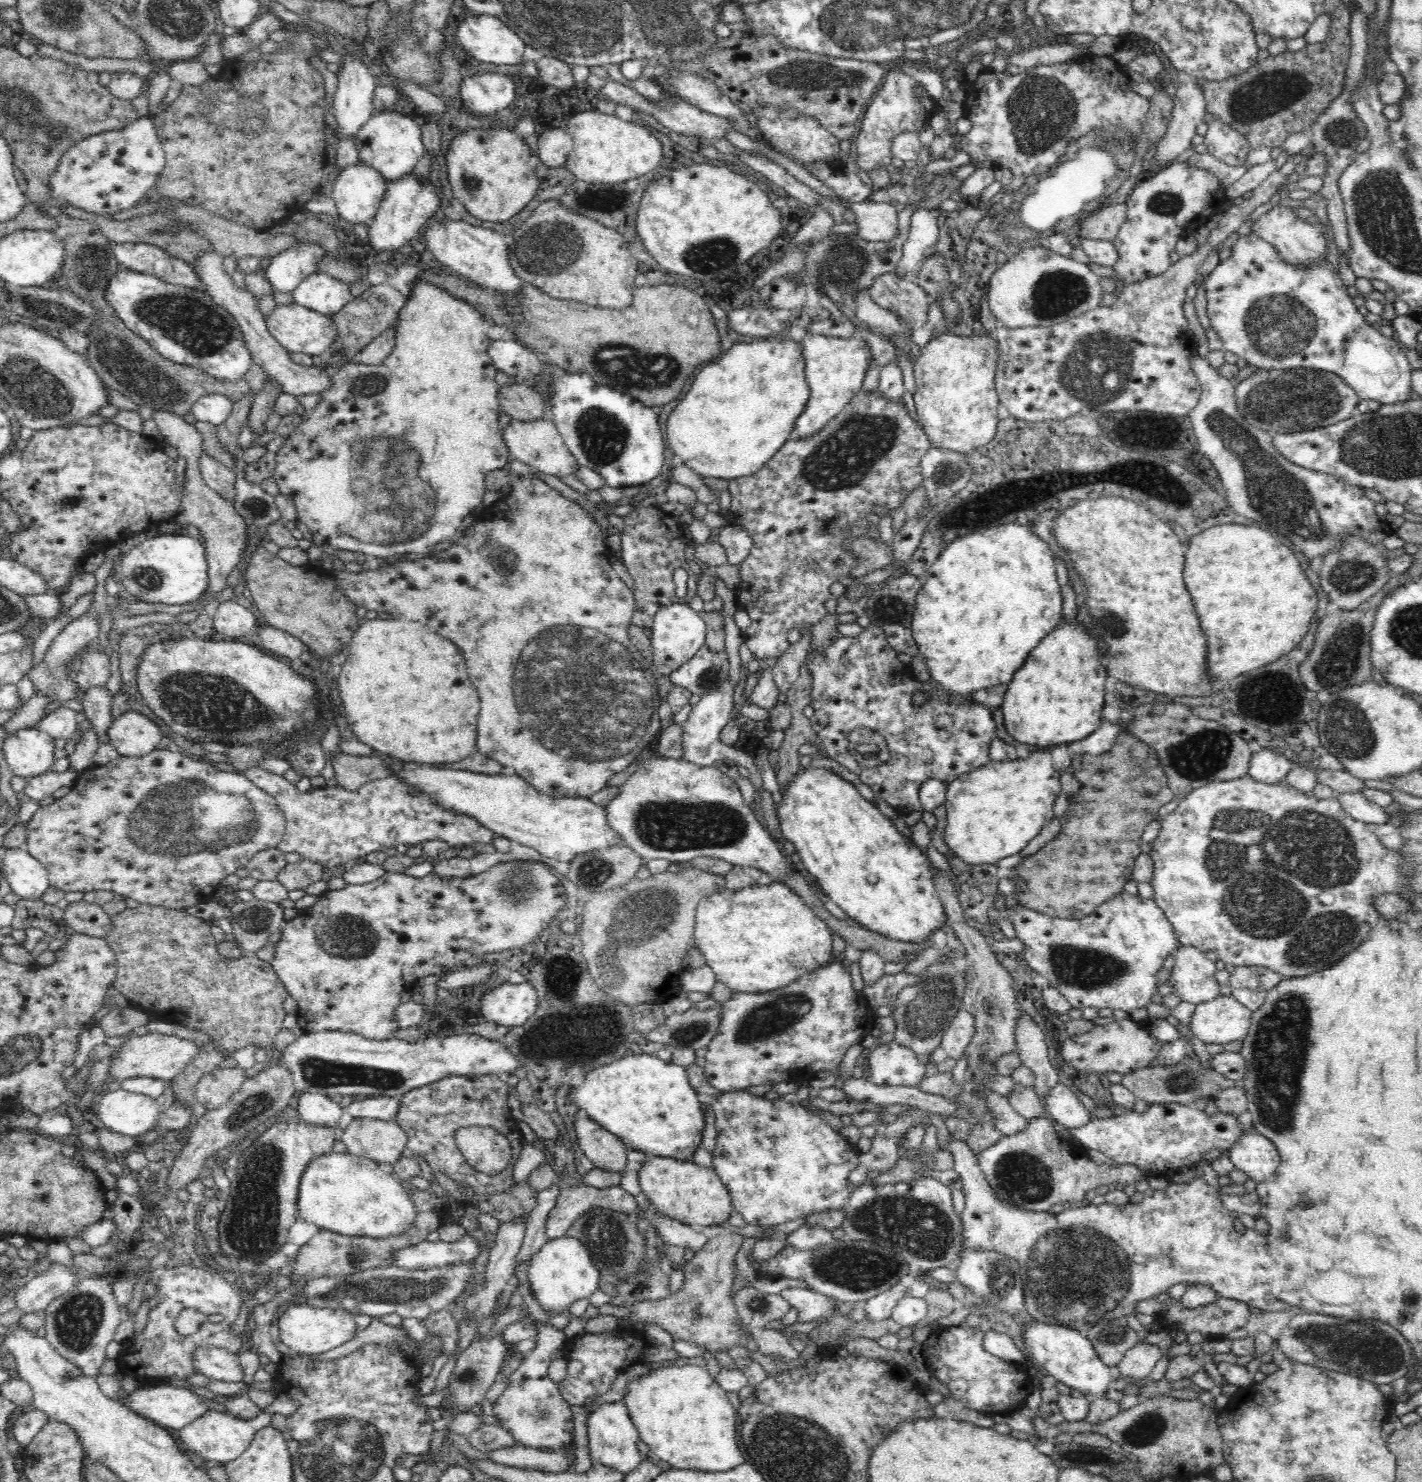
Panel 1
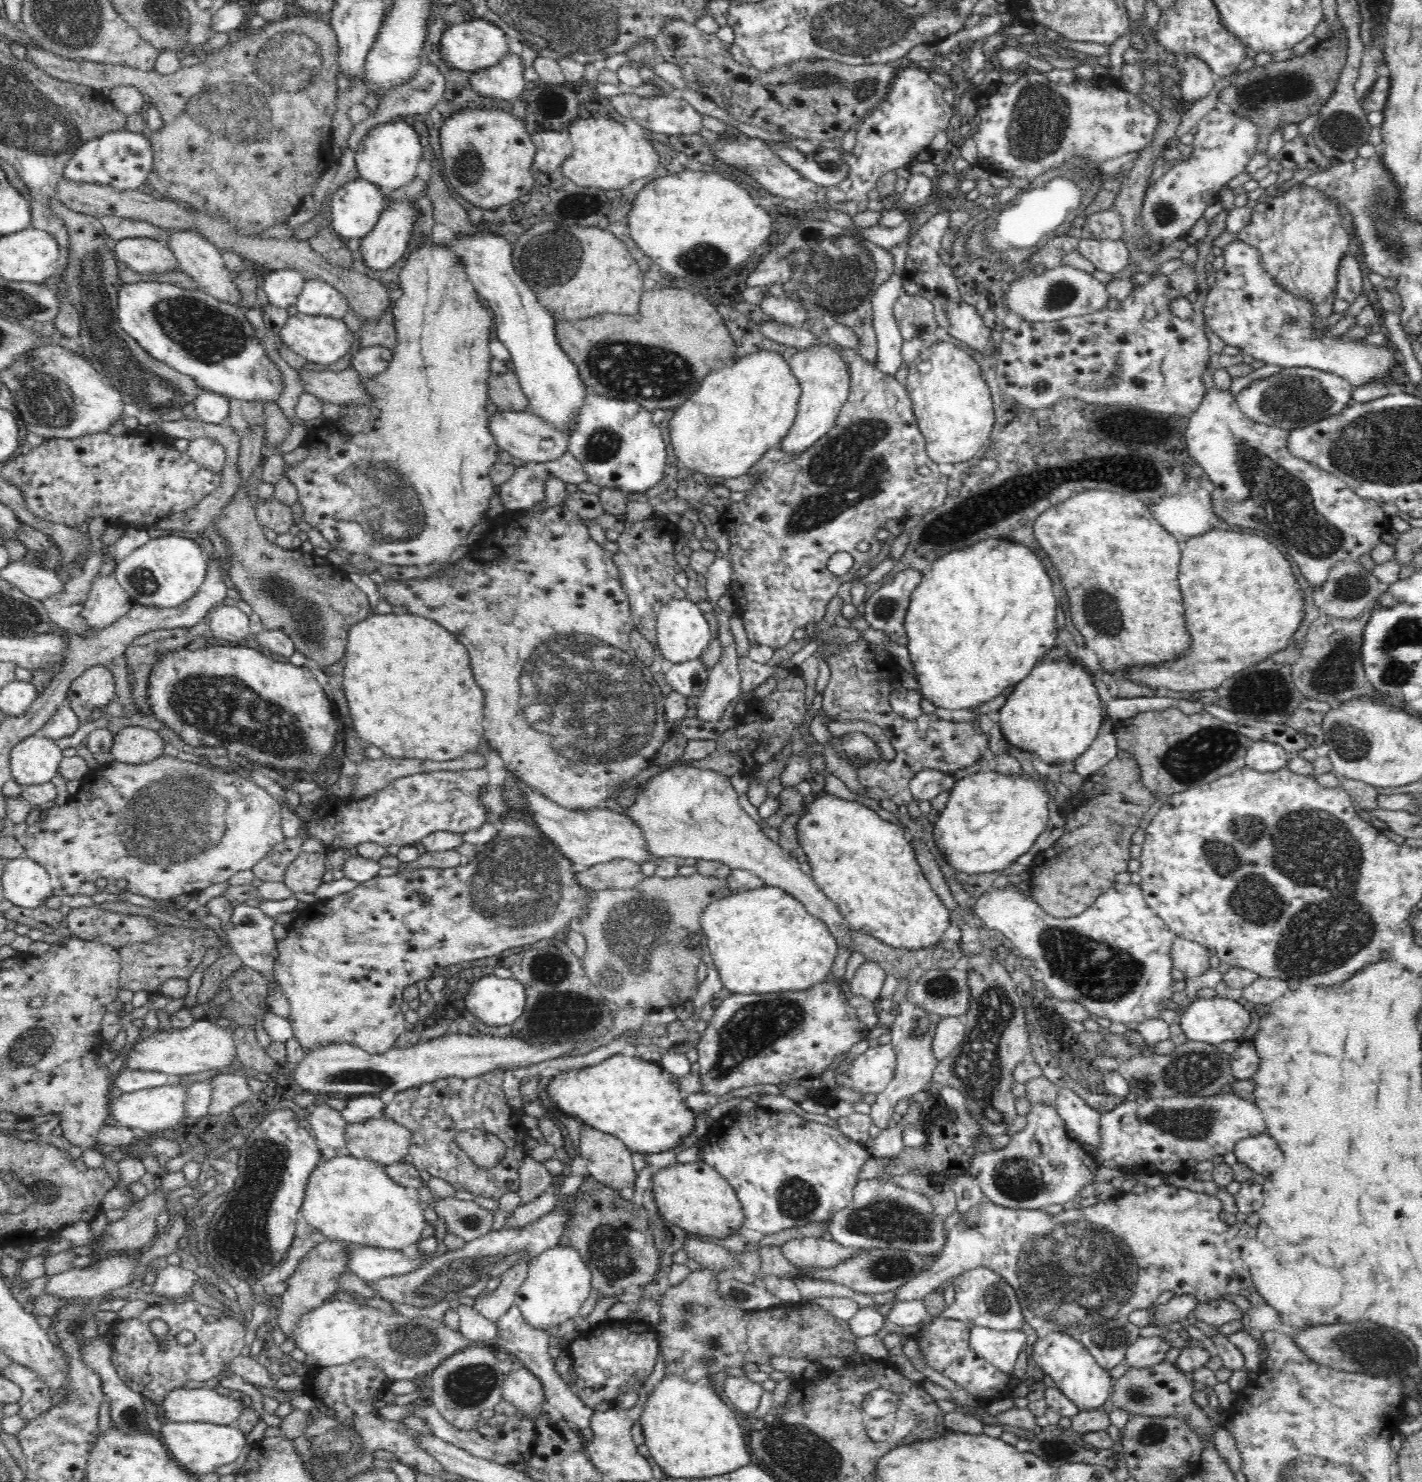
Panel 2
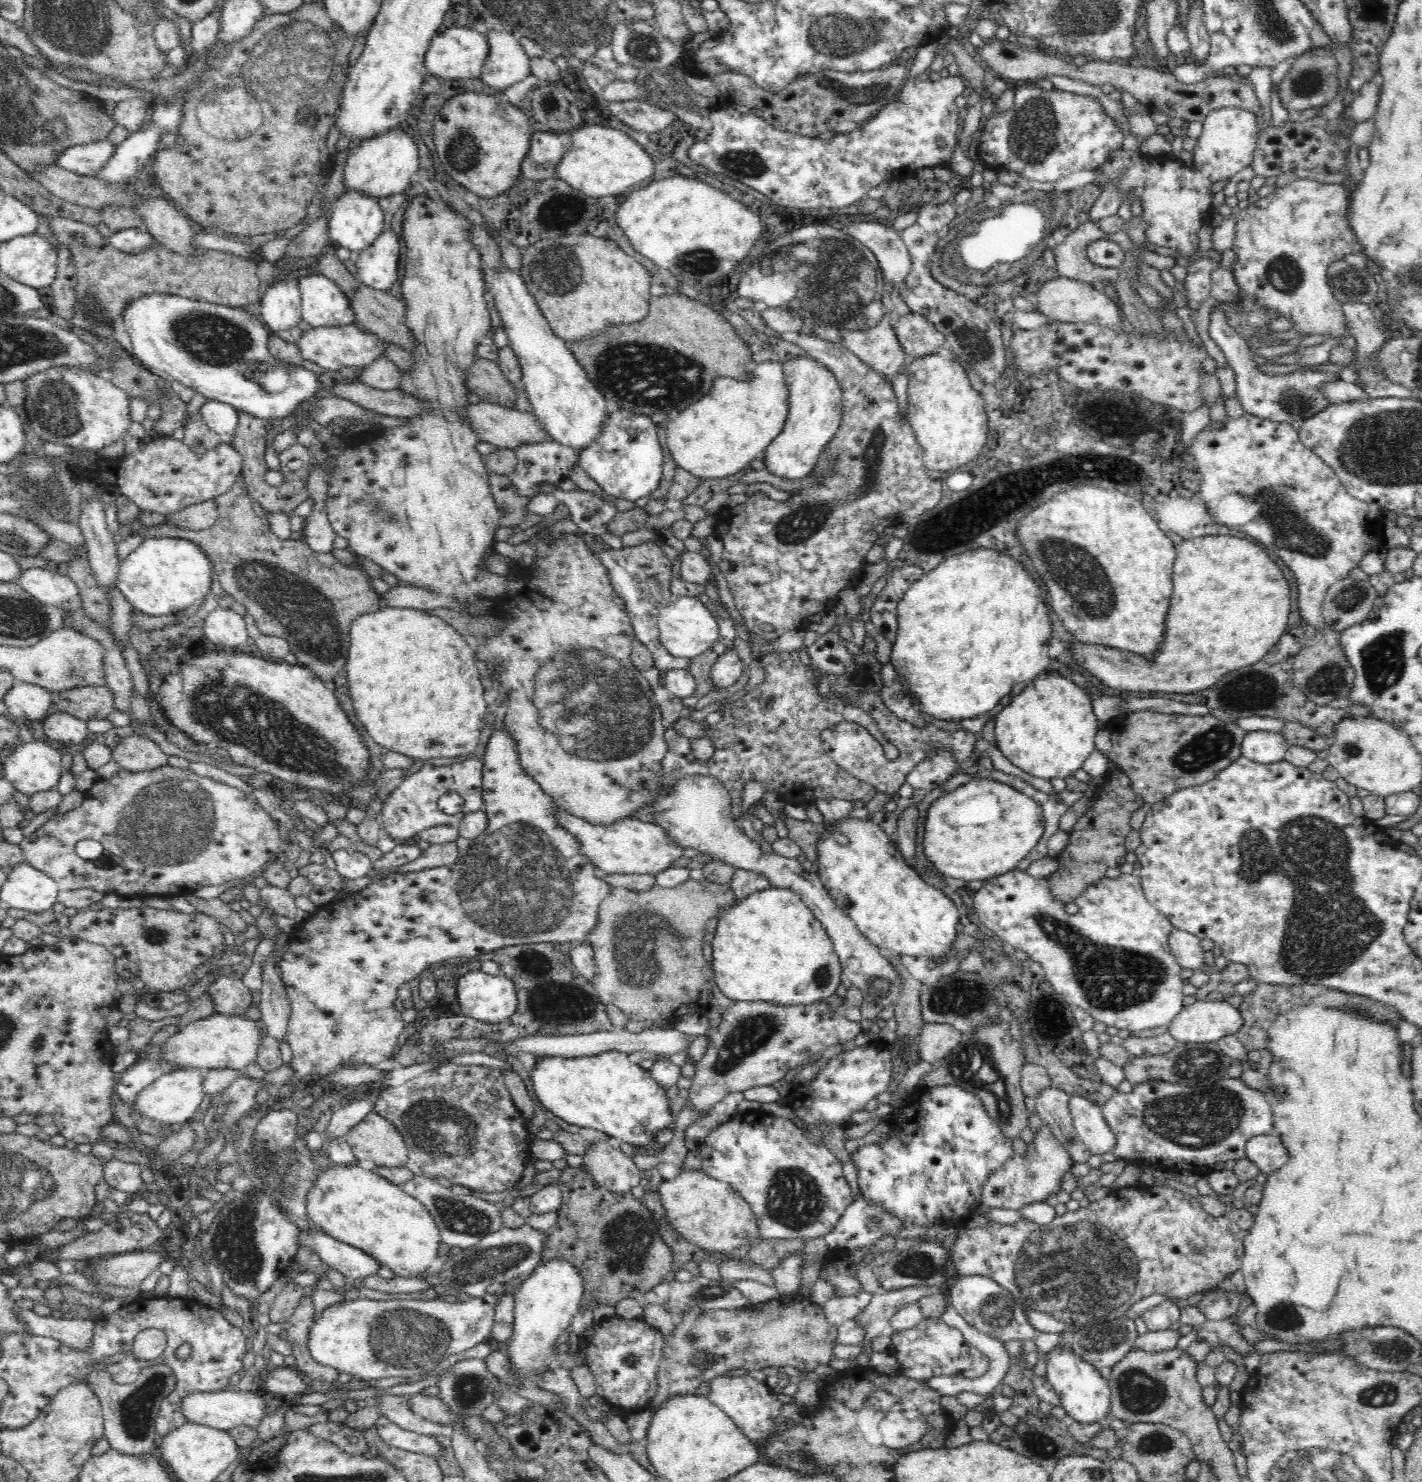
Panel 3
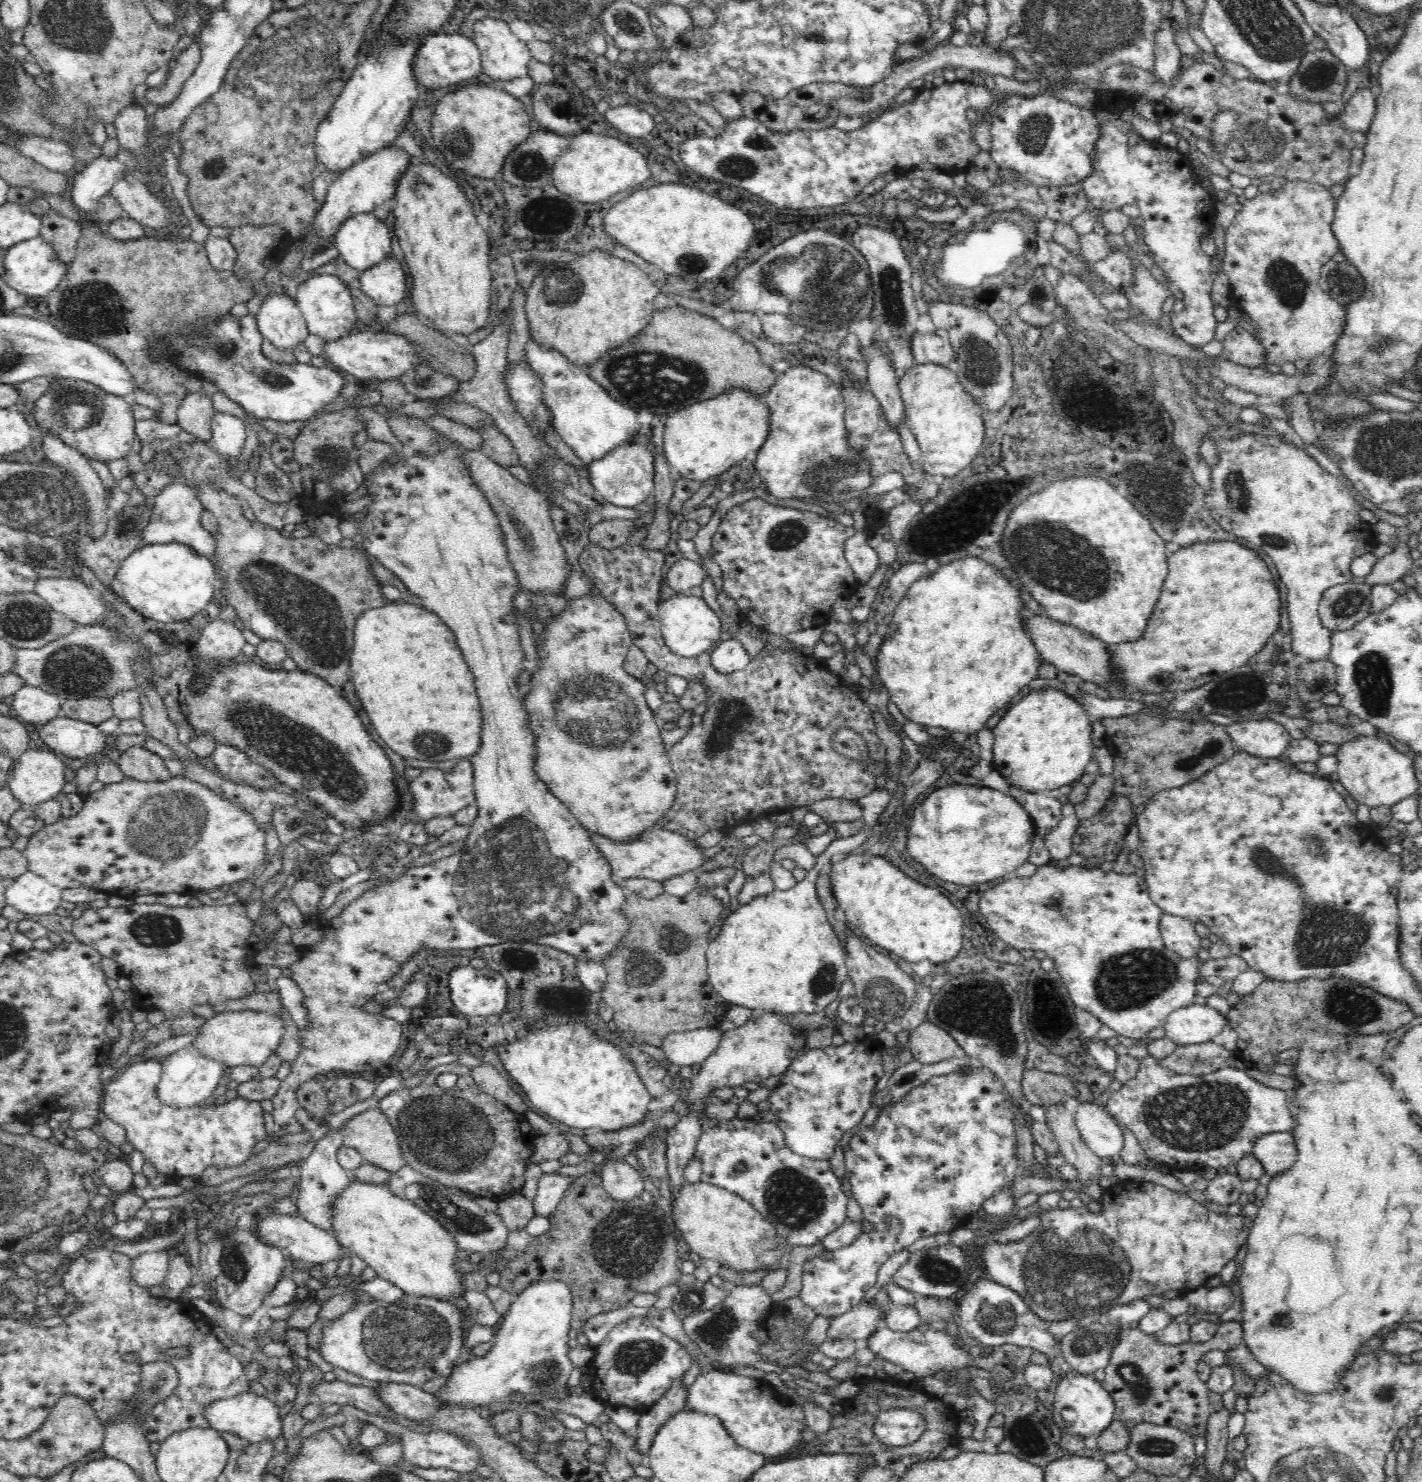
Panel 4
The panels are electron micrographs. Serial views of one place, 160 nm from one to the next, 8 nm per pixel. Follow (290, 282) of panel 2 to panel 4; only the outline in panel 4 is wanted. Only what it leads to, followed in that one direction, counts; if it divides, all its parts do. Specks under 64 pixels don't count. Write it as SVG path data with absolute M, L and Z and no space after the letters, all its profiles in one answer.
M286 293L267 297L256 315L258 330L276 348L296 348L309 334L297 301Z

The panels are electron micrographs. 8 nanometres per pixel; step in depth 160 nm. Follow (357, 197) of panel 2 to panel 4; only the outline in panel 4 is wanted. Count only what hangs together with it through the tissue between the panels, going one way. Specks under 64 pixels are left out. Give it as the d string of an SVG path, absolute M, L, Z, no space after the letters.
M372 212L350 216L338 228L333 245L348 266L361 273L392 254L390 230Z

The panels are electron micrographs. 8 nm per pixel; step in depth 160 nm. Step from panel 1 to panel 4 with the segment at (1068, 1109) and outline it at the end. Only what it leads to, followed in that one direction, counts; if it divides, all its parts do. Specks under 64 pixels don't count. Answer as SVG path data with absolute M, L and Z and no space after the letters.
M1082 1102L1075 1114L1075 1123L1079 1128L1083 1141L1100 1157L1112 1158L1122 1152L1124 1148L1124 1136L1114 1117L1097 1106L1097 1102Z

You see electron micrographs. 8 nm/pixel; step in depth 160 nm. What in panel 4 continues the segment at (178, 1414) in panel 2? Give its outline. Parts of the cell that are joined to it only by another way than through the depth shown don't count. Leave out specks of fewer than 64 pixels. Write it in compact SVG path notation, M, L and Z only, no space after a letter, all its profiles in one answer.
M253 1391L238 1394L234 1398L224 1398L224 1400L214 1400L210 1406L204 1408L204 1417L210 1423L210 1428L218 1432L232 1433L246 1440L250 1445L256 1445L270 1441L275 1443L280 1434L283 1434L283 1419L280 1419L280 1407L276 1403L260 1396Z

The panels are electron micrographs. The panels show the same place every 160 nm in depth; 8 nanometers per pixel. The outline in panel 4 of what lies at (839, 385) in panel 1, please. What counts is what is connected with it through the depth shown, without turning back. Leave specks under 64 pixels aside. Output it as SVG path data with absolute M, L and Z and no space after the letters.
M790 366L786 372L778 373L776 384L764 395L769 406L769 435L757 450L754 460L755 473L768 489L770 496L780 500L806 500L818 503L822 500L835 500L836 494L852 490L842 480L855 474L864 474L862 455L852 452L846 436L845 404L841 387L823 372L806 366Z

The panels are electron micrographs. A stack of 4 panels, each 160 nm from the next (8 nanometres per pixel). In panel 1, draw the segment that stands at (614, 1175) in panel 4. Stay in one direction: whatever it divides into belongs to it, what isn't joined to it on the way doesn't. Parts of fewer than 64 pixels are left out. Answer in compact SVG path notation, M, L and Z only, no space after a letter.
M590 1117L576 1119L574 1126L579 1147L595 1168L624 1171L628 1164L627 1146L621 1139Z

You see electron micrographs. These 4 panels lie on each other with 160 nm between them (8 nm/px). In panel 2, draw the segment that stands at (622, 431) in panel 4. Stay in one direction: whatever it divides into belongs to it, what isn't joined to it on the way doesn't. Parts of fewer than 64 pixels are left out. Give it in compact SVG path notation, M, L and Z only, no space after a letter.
M486 231L472 236L454 236L449 244L444 245L464 265L479 298L489 302L497 338L510 351L516 376L529 400L530 410L568 435L574 416L582 408L590 388L582 382L578 367L556 341L555 317L539 303L536 293L517 273L513 265L513 246L506 238Z

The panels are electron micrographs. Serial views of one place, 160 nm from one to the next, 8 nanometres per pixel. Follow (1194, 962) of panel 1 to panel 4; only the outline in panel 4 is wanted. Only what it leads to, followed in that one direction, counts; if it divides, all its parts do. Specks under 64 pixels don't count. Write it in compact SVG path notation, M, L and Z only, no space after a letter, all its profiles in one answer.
M1164 913L1158 929L1167 948L1174 950L1181 958L1194 958L1201 949L1200 936L1194 923L1182 916Z

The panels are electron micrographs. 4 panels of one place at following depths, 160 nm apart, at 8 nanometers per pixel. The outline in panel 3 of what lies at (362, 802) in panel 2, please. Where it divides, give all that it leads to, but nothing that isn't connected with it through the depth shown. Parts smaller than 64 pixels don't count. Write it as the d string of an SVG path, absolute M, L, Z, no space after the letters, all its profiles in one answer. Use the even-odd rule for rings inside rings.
M468 758L463 762L440 767L420 764L404 777L402 784L394 789L381 805L376 806L371 803L372 809L376 810L377 820L382 822L380 824L381 830L386 831L386 834L392 840L396 839L399 844L406 838L417 835L418 832L438 825L452 825L458 828L459 822L464 818L465 814L480 810L484 806L482 769L482 758L478 760ZM450 792L457 792L464 799L462 811L454 815L448 815L438 809L440 796L450 794Z

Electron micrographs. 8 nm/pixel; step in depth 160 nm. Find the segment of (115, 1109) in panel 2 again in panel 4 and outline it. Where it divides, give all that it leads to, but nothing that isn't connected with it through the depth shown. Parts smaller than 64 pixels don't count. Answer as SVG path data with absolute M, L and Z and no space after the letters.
M192 1044L159 1061L163 1071L158 1082L157 1094L159 1100L171 1108L192 1108L196 1104L204 1103L207 1098L214 1095L214 1091L219 1087L220 1078L227 1068L222 1062L214 1061L200 1053Z

